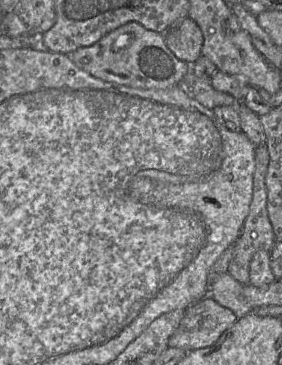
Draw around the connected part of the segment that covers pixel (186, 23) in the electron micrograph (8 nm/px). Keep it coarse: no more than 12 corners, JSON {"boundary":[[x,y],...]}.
{"boundary":[[191,18],[163,36],[178,59],[192,65],[201,57],[203,34]]}

